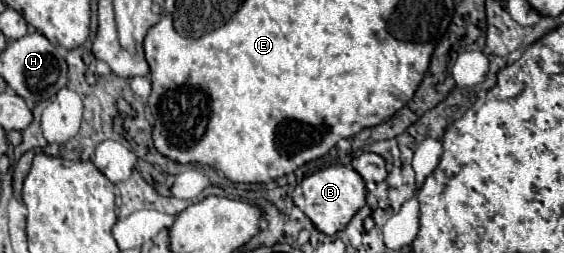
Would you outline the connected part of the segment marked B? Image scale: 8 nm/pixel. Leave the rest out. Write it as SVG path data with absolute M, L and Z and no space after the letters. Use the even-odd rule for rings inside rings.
M331 165L327 169L321 169L301 181L301 185L293 193L293 201L301 211L315 223L315 227L327 235L335 235L339 229L343 229L351 217L365 205L365 181L363 177L345 165Z

